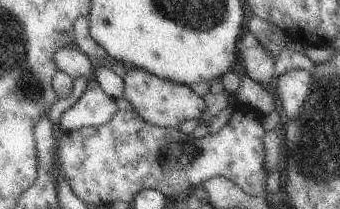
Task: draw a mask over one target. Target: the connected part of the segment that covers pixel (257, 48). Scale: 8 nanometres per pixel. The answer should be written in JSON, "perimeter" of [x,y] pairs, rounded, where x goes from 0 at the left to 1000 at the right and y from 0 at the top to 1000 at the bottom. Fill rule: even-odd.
{"perimeter":[[[726,158],[712,182],[703,211],[703,306],[715,306],[715,340],[747,388],[785,402],[806,364],[809,292],[753,163]]]}

